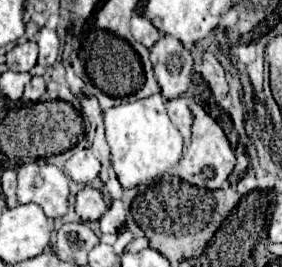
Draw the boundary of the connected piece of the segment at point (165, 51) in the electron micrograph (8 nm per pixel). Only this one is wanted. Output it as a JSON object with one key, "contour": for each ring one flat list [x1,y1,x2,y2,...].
{"contour":[[162,36,150,50,150,62,164,100,178,98,186,92,190,84,192,56,180,42,176,42,176,38]]}

